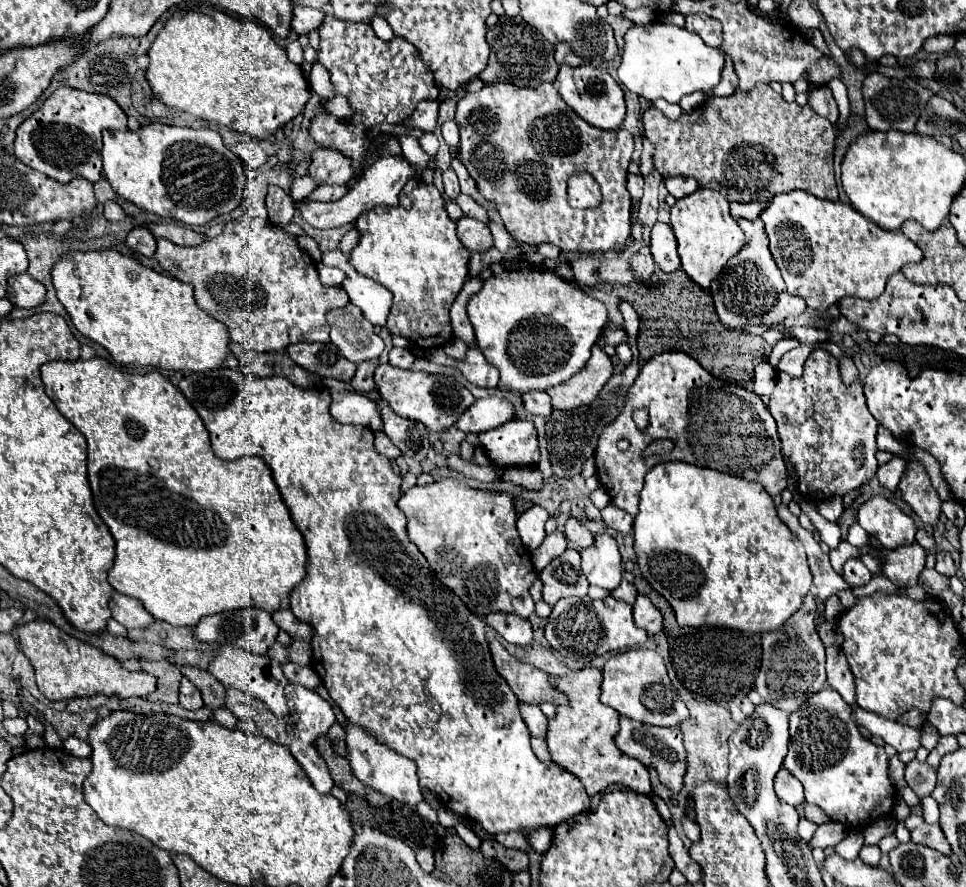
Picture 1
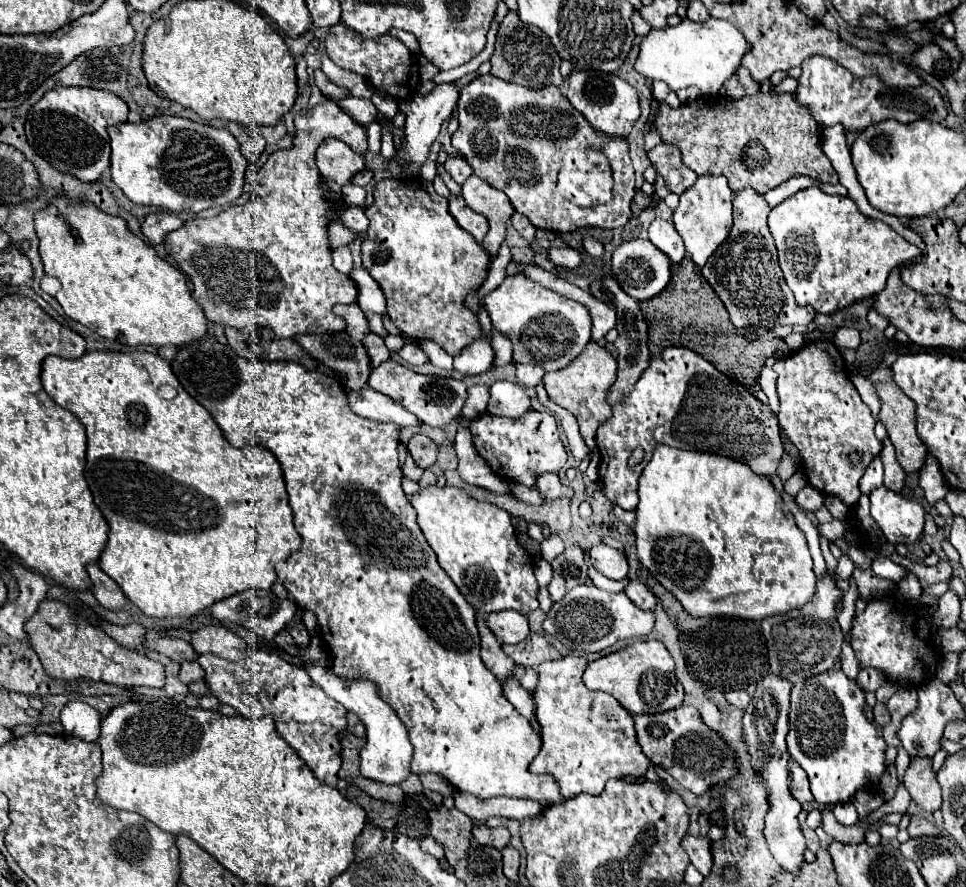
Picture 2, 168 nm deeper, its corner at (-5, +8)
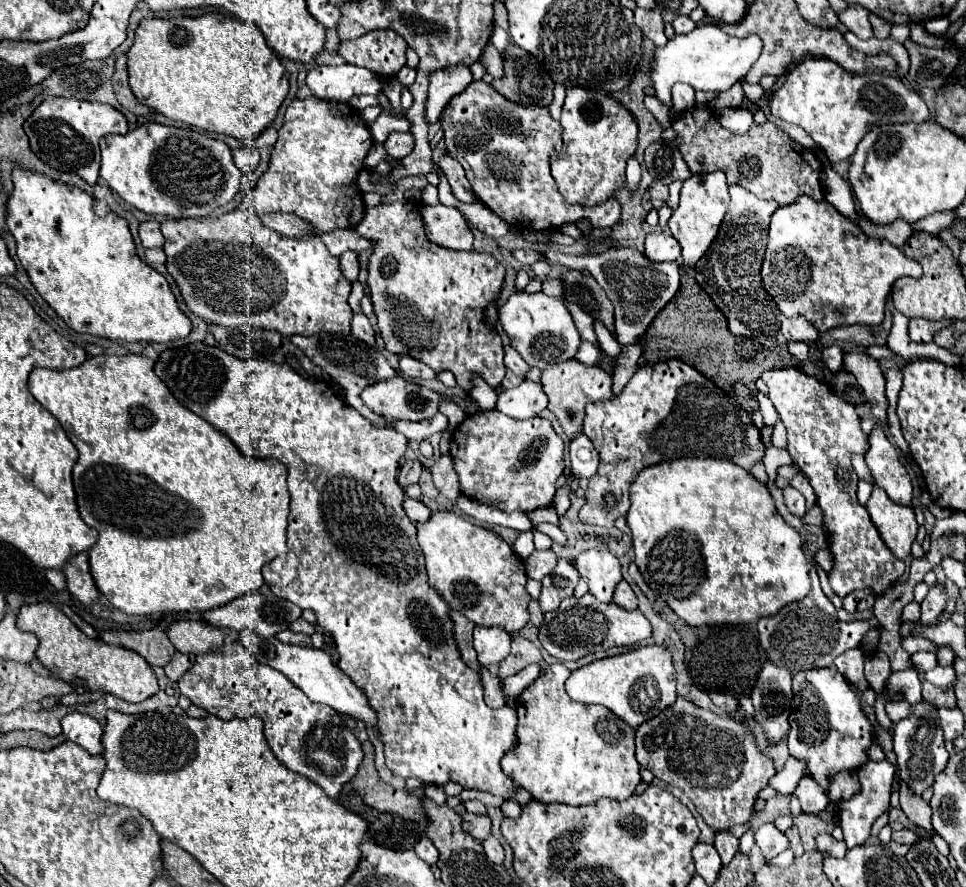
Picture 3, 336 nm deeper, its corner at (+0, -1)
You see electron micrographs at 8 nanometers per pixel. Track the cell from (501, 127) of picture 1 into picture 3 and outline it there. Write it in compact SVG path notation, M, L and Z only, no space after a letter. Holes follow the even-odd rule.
M471 82L457 94L441 114L447 154L465 170L475 196L501 216L509 226L521 230L555 230L567 222L589 220L595 228L611 228L621 218L615 196L593 208L567 204L551 176L551 152L559 140L561 126L545 106L519 106L507 102L491 84Z

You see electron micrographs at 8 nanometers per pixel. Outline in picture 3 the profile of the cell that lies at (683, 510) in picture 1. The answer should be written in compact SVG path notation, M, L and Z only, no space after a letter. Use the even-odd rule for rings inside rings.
M679 458L671 462L661 462L657 466L647 466L639 472L637 480L631 484L631 508L627 514L627 524L633 534L633 552L635 552L635 564L639 566L647 586L657 592L657 596L663 596L669 608L685 620L689 626L705 626L705 624L751 624L757 622L763 616L777 614L783 606L797 602L799 598L805 598L811 590L809 572L807 572L807 560L801 550L801 534L791 528L783 516L777 512L775 502L769 494L769 488L755 480L747 470L741 466L735 466L727 460L715 460L715 458Z

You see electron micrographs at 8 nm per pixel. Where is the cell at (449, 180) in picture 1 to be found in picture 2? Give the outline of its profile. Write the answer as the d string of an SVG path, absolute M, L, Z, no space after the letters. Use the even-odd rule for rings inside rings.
M460 155L448 157L448 161L444 163L444 167L450 171L450 175L454 177L454 181L460 183L460 185L472 175L472 167L470 167L468 161L466 161L464 157L460 157Z

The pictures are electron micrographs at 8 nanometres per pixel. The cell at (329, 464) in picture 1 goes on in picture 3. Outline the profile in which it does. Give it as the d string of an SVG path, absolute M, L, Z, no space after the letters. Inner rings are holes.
M195 342L187 344L183 348L173 348L161 352L159 360L155 362L155 374L167 384L171 394L191 412L207 420L211 426L215 426L221 434L225 434L243 454L251 458L277 458L287 466L287 488L291 496L291 512L289 512L289 528L287 528L287 552L277 556L273 562L263 566L263 578L265 584L271 588L271 592L279 598L285 598L293 604L297 604L303 610L313 610L317 616L319 626L331 634L337 652L339 652L339 662L337 666L359 686L367 698L371 708L379 716L379 728L383 732L381 740L385 744L385 764L387 768L407 780L407 778L419 778L425 784L435 784L435 786L445 786L447 782L457 782L463 786L463 790L479 790L479 792L489 792L493 796L501 796L503 800L509 800L517 794L519 784L511 782L499 766L503 754L515 746L515 726L517 726L517 714L515 708L503 706L503 708L489 708L483 702L483 684L479 682L479 674L471 670L459 654L459 646L455 642L455 622L451 622L451 608L447 602L443 602L443 596L427 582L427 572L425 572L425 554L417 544L417 534L415 534L415 524L405 516L401 504L405 498L403 488L397 482L397 468L399 460L405 454L407 448L407 438L395 430L375 426L373 422L367 422L359 412L355 412L351 406L341 402L333 390L325 382L313 382L303 376L299 376L295 370L289 366L277 366L267 360L243 360L235 358L231 354L225 354L223 350L215 346L207 346L205 342Z

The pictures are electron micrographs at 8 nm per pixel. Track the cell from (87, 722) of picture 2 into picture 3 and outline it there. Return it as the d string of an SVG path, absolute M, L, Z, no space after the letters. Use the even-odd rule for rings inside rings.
M71 712L61 720L63 736L79 746L83 746L89 754L101 754L101 726L95 718L79 712Z

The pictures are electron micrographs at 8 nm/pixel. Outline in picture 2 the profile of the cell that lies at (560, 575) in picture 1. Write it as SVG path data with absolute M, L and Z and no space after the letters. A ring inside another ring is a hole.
M578 545L566 547L564 553L560 553L552 561L552 569L554 569L554 577L548 585L552 601L560 601L572 587L582 585L588 579L584 551Z

